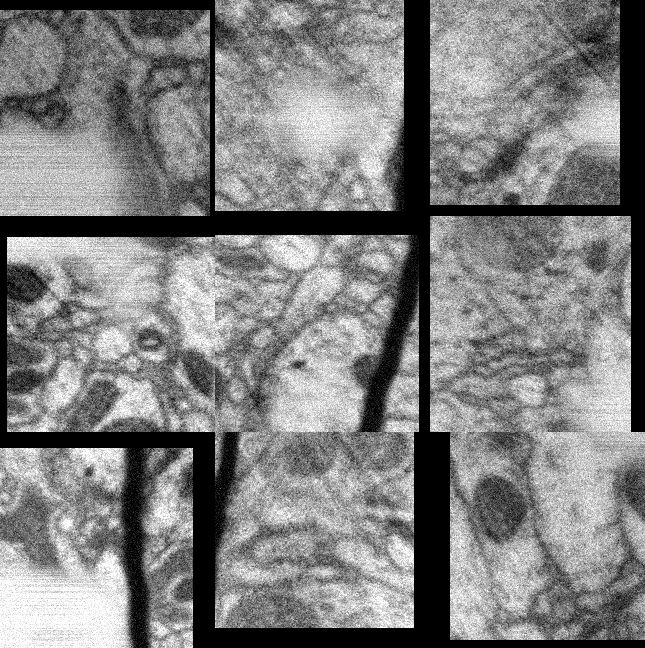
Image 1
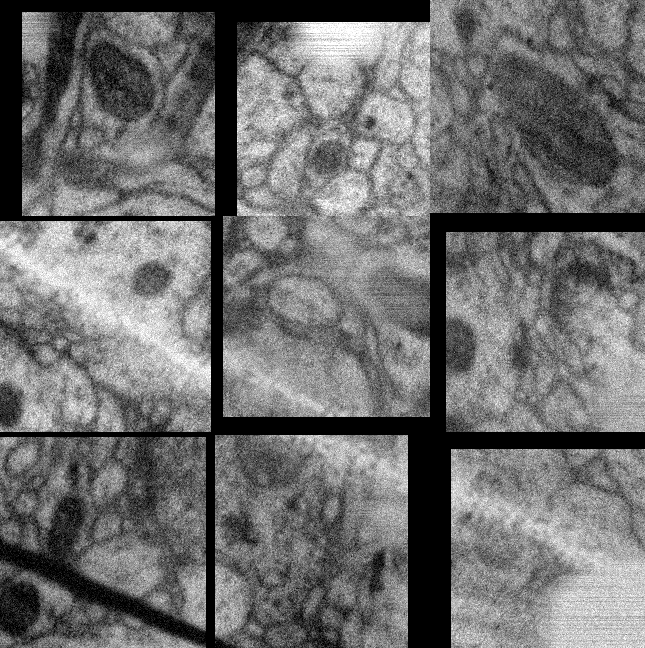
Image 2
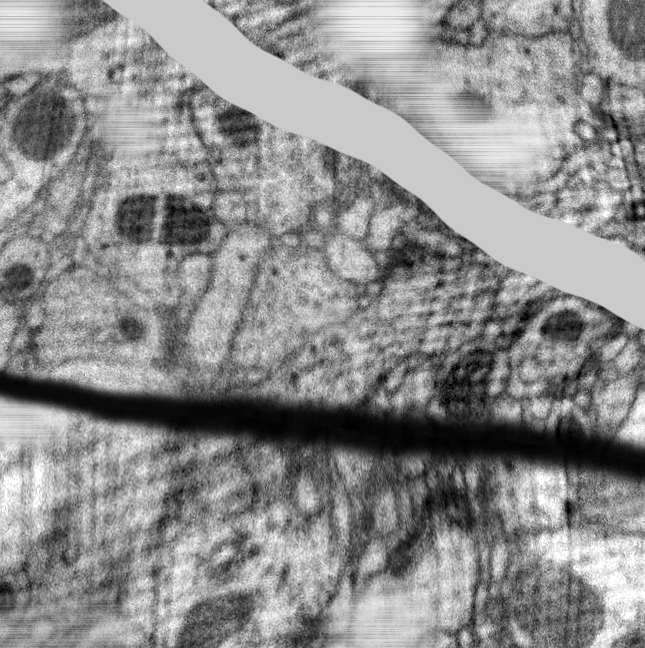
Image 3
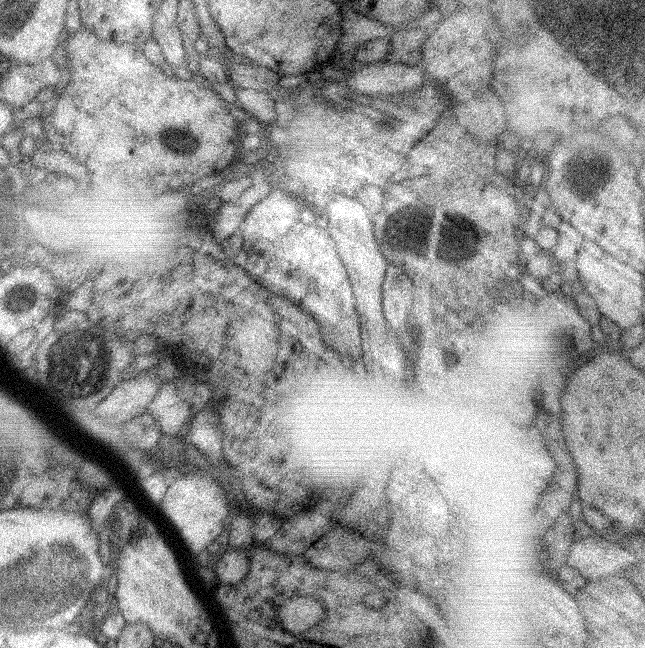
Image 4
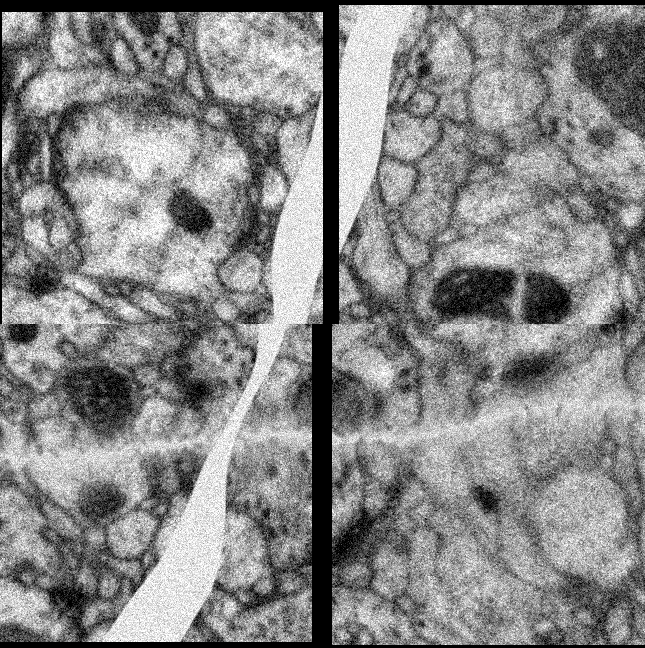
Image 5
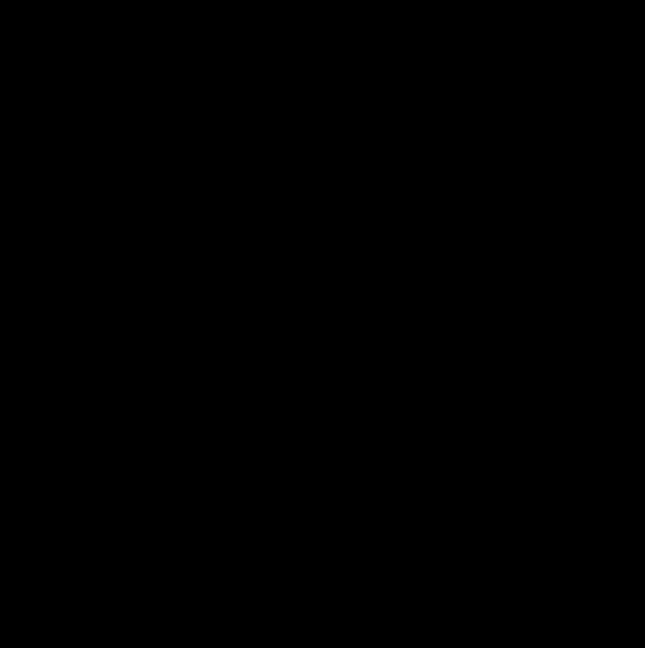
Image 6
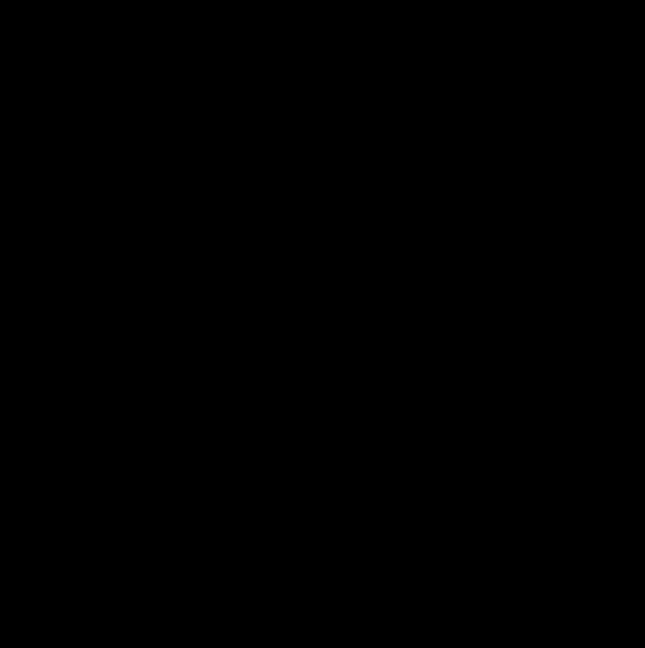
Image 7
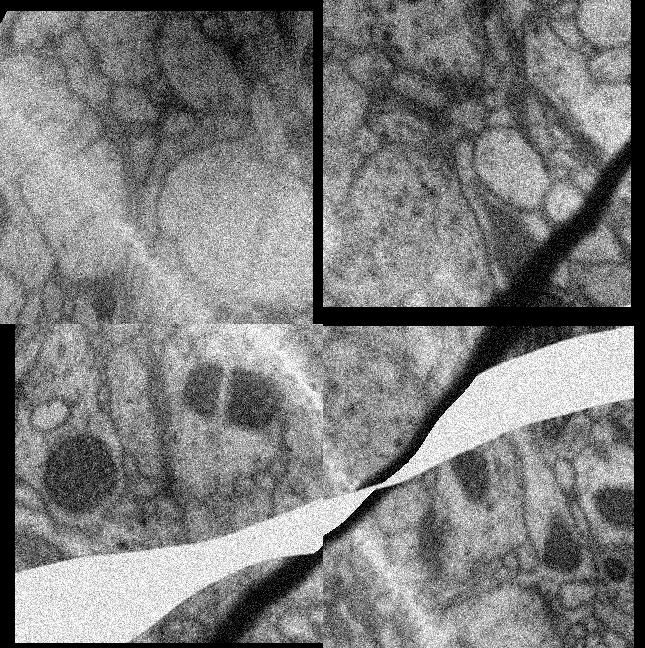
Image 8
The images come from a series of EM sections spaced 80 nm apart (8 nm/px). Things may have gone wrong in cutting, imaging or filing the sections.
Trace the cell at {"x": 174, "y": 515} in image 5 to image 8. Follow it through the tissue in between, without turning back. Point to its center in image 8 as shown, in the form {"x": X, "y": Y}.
{"x": 513, "y": 169}

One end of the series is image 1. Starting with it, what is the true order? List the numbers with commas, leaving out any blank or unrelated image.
1, 2, 5, 4, 3, 8

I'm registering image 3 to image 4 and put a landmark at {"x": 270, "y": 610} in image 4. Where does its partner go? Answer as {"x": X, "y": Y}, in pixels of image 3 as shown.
{"x": 247, "y": 556}

